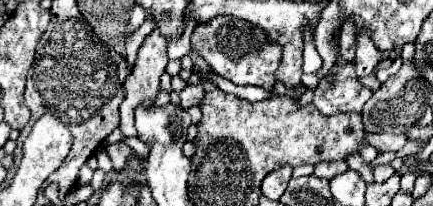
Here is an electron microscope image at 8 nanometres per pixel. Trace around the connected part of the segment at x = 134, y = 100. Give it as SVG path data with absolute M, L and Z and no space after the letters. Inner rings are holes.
M155 28L137 52L137 62L125 82L125 100L119 108L121 132L125 136L137 136L133 110L141 102L153 102L159 90L159 76L165 72L169 62L167 58L167 40L159 28Z

